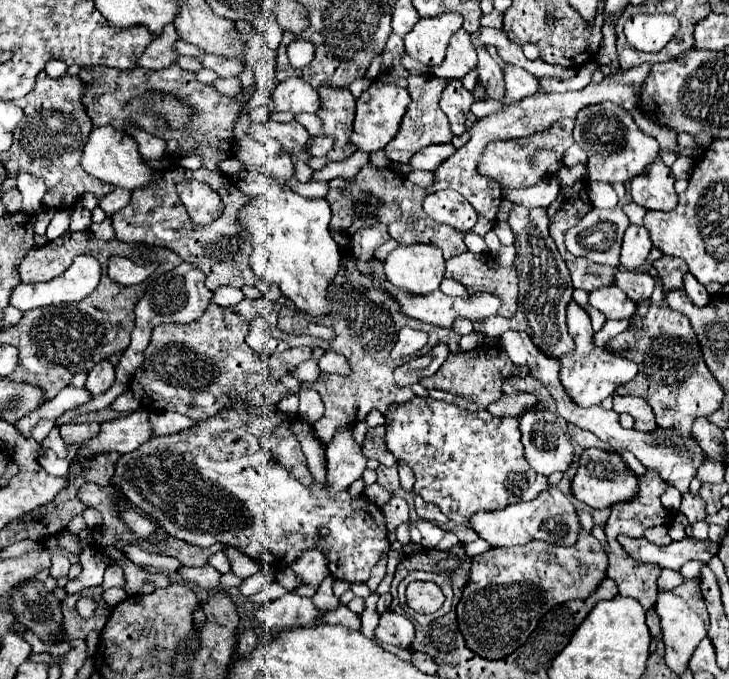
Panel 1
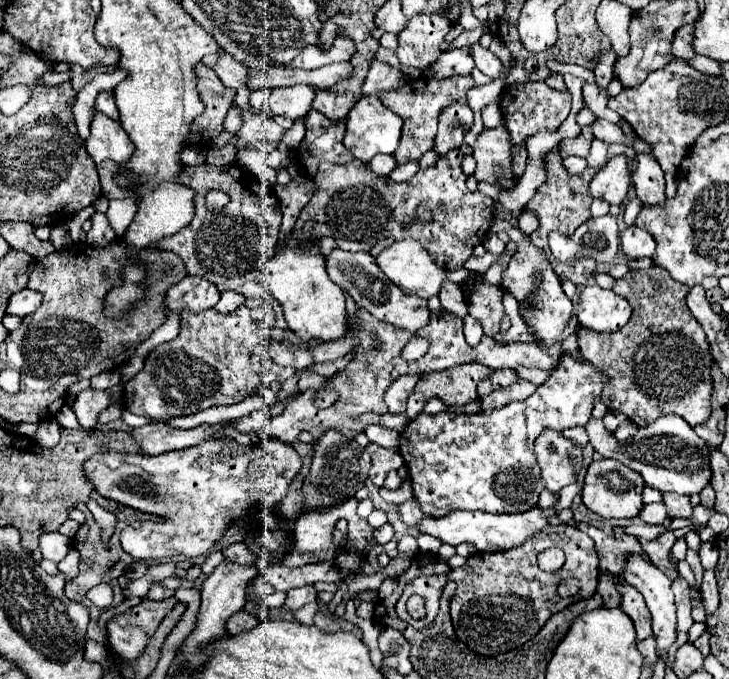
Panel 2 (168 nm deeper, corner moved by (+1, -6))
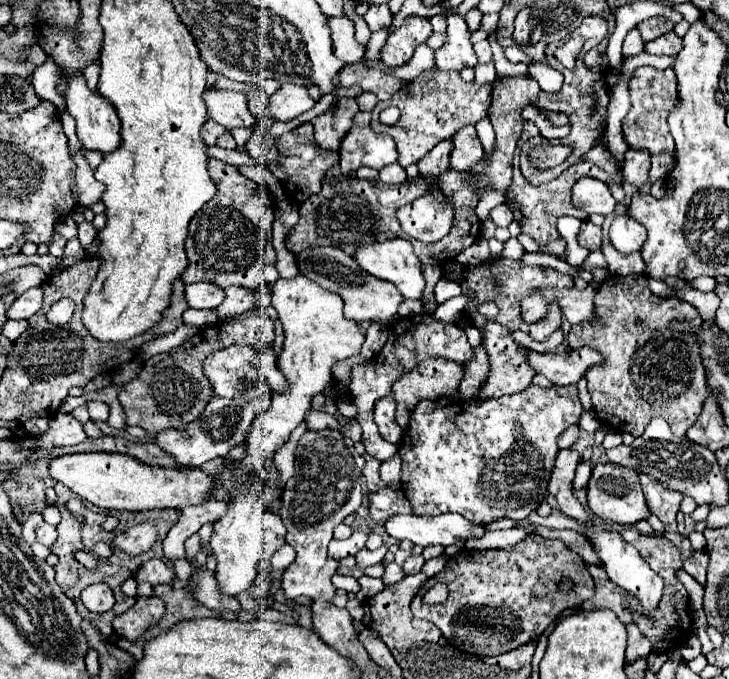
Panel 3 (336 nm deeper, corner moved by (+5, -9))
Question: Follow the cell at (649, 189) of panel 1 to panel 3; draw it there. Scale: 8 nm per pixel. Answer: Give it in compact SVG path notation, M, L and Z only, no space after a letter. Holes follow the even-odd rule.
M628 150L626 152L626 160L624 160L624 180L632 182L636 188L642 188L648 180L648 172L650 172L650 154L646 150Z

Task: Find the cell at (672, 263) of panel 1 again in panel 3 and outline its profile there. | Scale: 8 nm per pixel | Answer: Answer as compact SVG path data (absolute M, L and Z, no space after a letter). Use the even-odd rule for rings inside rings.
M642 274L608 276L596 290L594 306L596 306L596 318L592 322L582 322L580 326L572 326L568 334L568 344L570 348L588 346L588 348L598 350L604 356L602 366L594 366L586 372L588 392L592 396L592 406L594 406L598 420L616 432L628 432L636 438L644 434L648 422L654 416L660 416L670 424L672 434L682 438L686 430L700 416L704 398L710 392L706 386L706 374L704 374L704 366L702 366L696 340L688 334L670 332L666 326L670 320L686 320L690 328L700 326L702 318L698 310L692 304L682 302L682 300L666 300L666 298L654 296L648 290L646 278Z

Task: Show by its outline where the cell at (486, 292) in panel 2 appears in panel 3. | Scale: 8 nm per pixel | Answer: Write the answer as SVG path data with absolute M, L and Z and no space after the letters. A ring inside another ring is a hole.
M489 321L484 328L483 346L488 352L490 358L490 374L486 380L486 386L480 392L482 400L488 398L500 398L504 394L516 394L526 390L532 384L532 378L536 376L536 372L532 370L532 366L528 366L528 358L526 358L526 348L522 344L518 344L512 340L510 330L498 324L497 322Z

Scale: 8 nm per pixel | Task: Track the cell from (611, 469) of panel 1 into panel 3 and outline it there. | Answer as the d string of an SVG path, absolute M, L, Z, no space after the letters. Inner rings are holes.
M596 464L594 466L592 478L588 482L588 506L602 520L622 524L622 526L632 526L650 516L636 470L628 470L626 466L622 468L616 464Z

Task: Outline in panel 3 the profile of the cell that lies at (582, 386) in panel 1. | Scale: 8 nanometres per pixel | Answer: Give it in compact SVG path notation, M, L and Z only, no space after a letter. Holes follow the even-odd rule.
M528 386L520 394L492 398L492 400L472 400L472 414L454 406L440 406L432 400L422 400L412 412L412 420L404 438L400 442L402 476L400 484L404 496L408 498L414 514L444 514L458 512L470 522L490 524L500 518L524 520L532 510L546 500L546 488L552 474L552 462L556 460L558 446L556 438L572 424L578 424L582 414L582 404L578 400L576 386L554 386L538 388Z

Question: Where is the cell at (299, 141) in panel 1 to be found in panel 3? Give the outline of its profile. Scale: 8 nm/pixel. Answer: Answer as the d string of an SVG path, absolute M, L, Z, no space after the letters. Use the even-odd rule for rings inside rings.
M212 86L204 92L204 100L208 106L208 118L220 122L228 130L236 126L250 128L256 122L248 108L248 98L242 92L228 92Z

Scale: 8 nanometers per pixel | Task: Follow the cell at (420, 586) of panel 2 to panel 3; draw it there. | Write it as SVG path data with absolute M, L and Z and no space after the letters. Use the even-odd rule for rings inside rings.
M526 536L514 546L500 550L460 550L448 558L444 570L438 574L438 582L448 586L448 600L444 604L426 604L420 598L420 592L412 600L412 612L416 618L428 620L440 628L444 638L462 652L474 656L498 656L510 652L526 642L538 640L538 636L550 626L550 622L566 608L576 608L584 600L592 598L594 582L586 570L584 560L570 552L558 540L546 540L540 536ZM562 580L574 582L570 592L560 592Z

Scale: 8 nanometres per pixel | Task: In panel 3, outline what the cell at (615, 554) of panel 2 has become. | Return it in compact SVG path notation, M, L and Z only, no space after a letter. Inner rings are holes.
M550 530L548 538L562 540L572 552L580 554L580 558L584 558L586 564L600 564L596 552L592 550L592 544L584 536L580 536L580 532L576 532L576 530Z

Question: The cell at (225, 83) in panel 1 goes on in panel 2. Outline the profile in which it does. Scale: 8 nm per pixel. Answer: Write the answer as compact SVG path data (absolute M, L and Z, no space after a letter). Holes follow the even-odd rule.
M232 103L226 119L224 119L224 129L230 133L236 133L240 129L242 121L240 121L240 107L236 107L236 103Z

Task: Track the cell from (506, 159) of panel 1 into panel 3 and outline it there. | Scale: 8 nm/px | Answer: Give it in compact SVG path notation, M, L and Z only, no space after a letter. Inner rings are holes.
M464 126L452 136L452 158L450 158L452 170L462 172L472 164L476 164L482 156L484 156L484 150L476 136L474 126Z

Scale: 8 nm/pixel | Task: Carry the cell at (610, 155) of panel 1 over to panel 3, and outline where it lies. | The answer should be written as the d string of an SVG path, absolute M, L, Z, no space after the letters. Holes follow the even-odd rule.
M580 178L572 186L572 206L576 210L584 210L586 214L608 216L610 212L614 212L616 200L612 198L604 182L594 178Z

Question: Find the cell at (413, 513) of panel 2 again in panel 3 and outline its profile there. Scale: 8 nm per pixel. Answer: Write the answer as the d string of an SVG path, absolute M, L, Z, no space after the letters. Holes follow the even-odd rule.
M378 490L378 492L372 492L368 496L368 502L370 502L370 518L378 524L384 524L386 518L390 518L392 514L412 514L410 510L410 504L406 502L404 494L402 492L394 492L394 490Z

